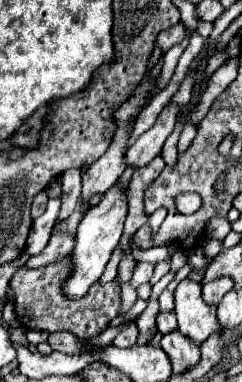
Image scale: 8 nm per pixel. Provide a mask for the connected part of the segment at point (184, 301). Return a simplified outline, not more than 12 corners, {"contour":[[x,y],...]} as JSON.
{"contour":[[189,277],[175,287],[179,331],[201,345],[221,325]]}

